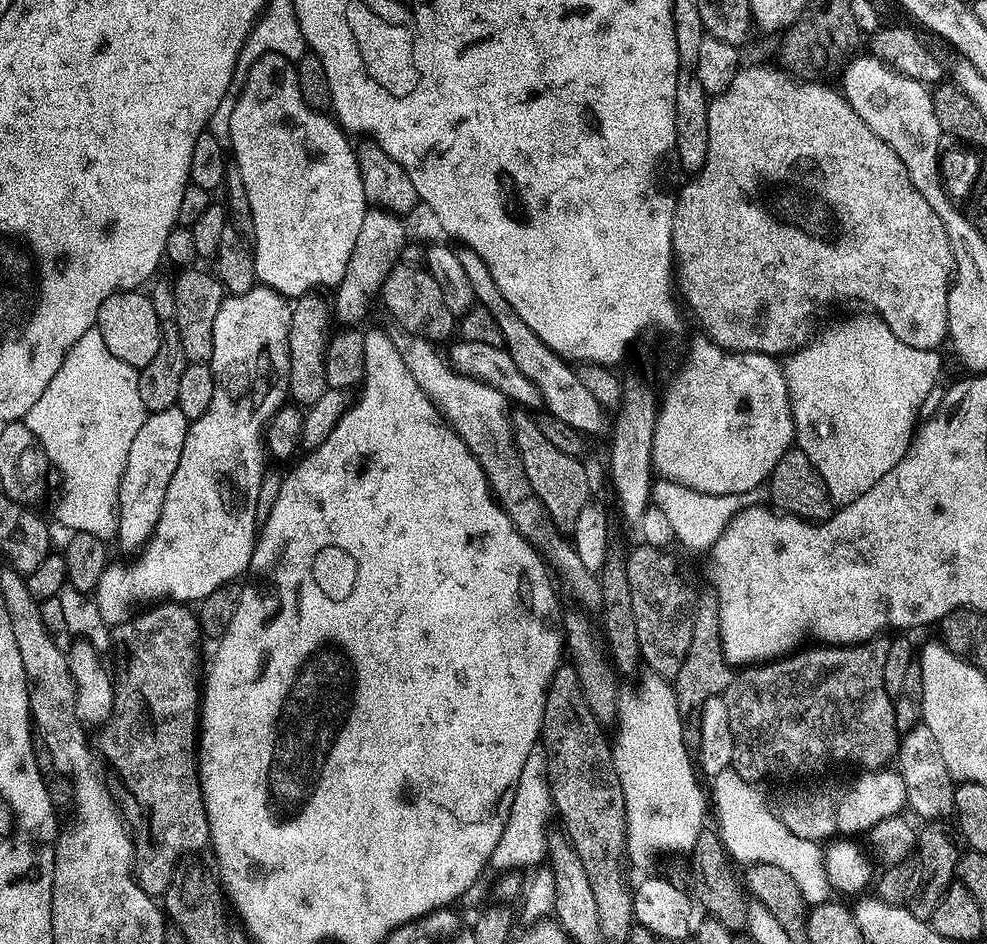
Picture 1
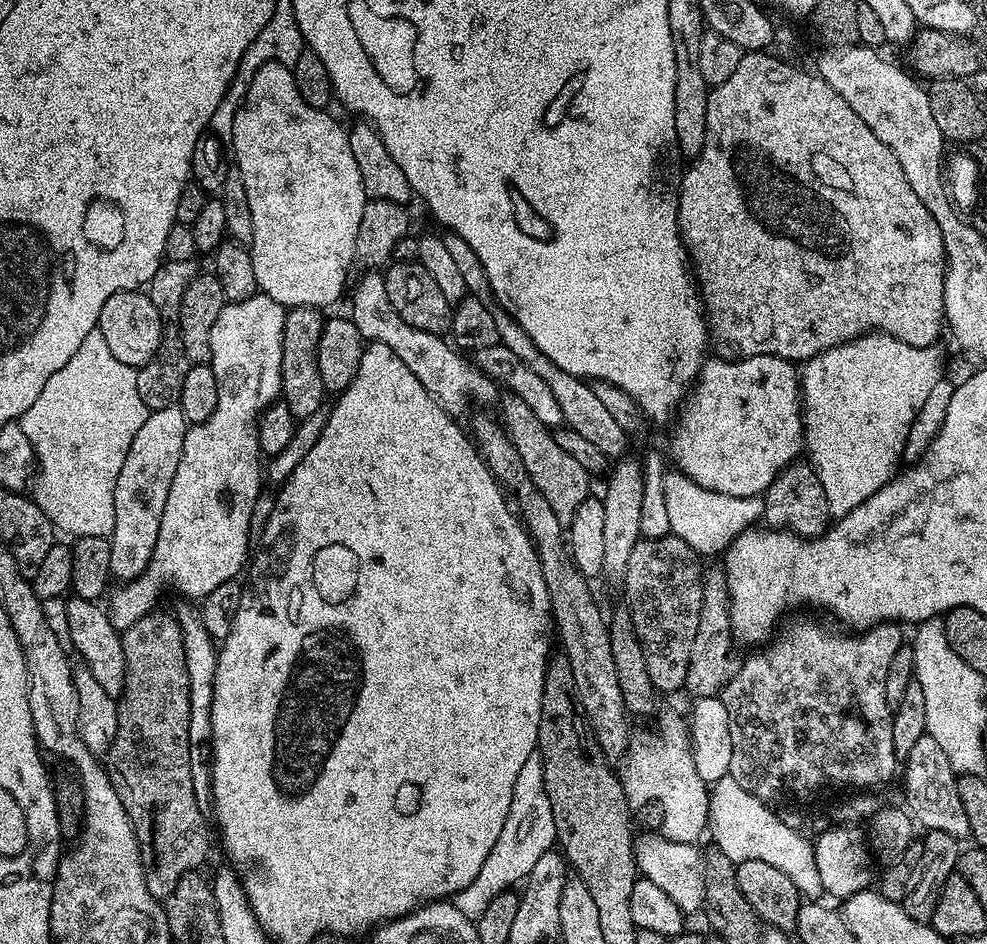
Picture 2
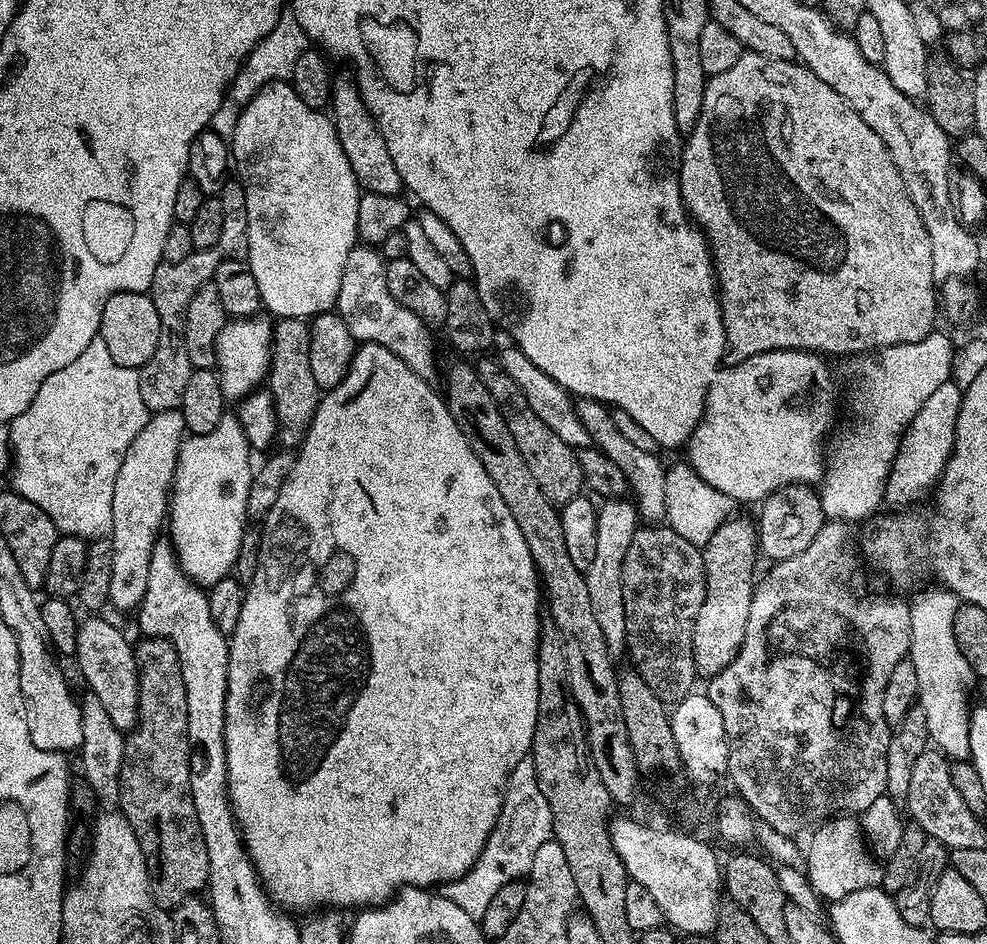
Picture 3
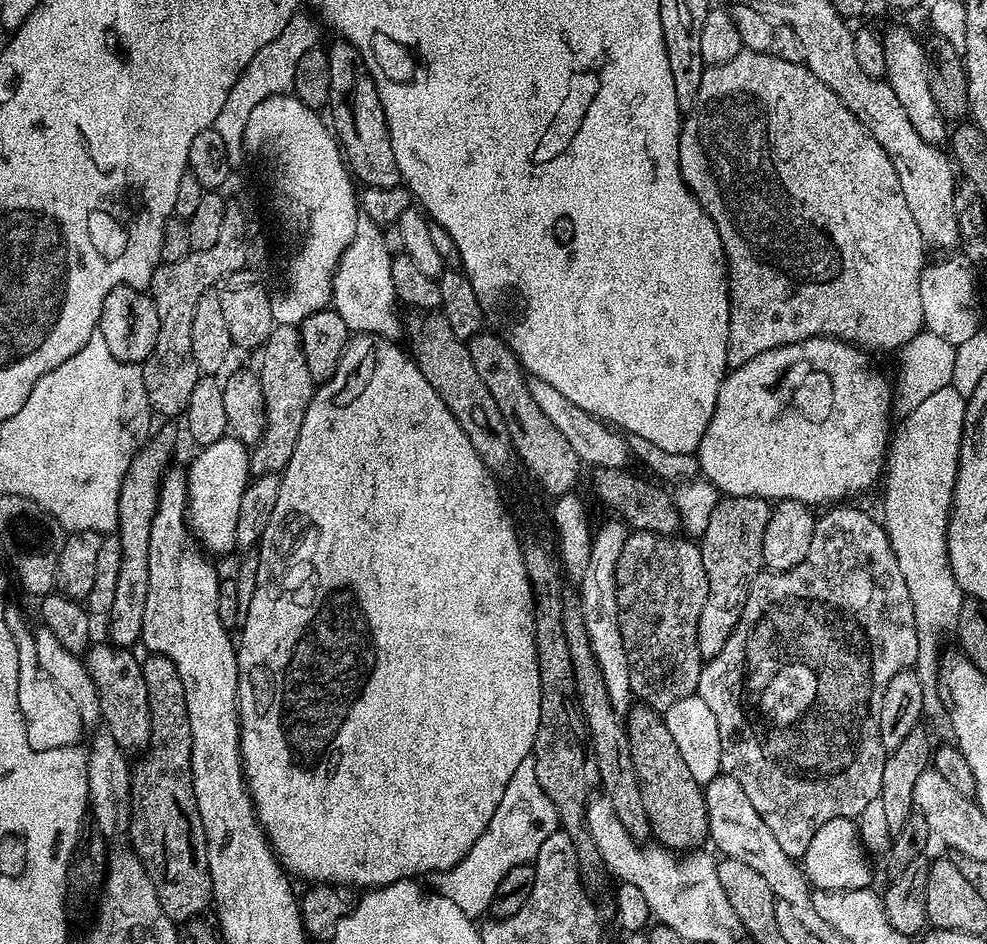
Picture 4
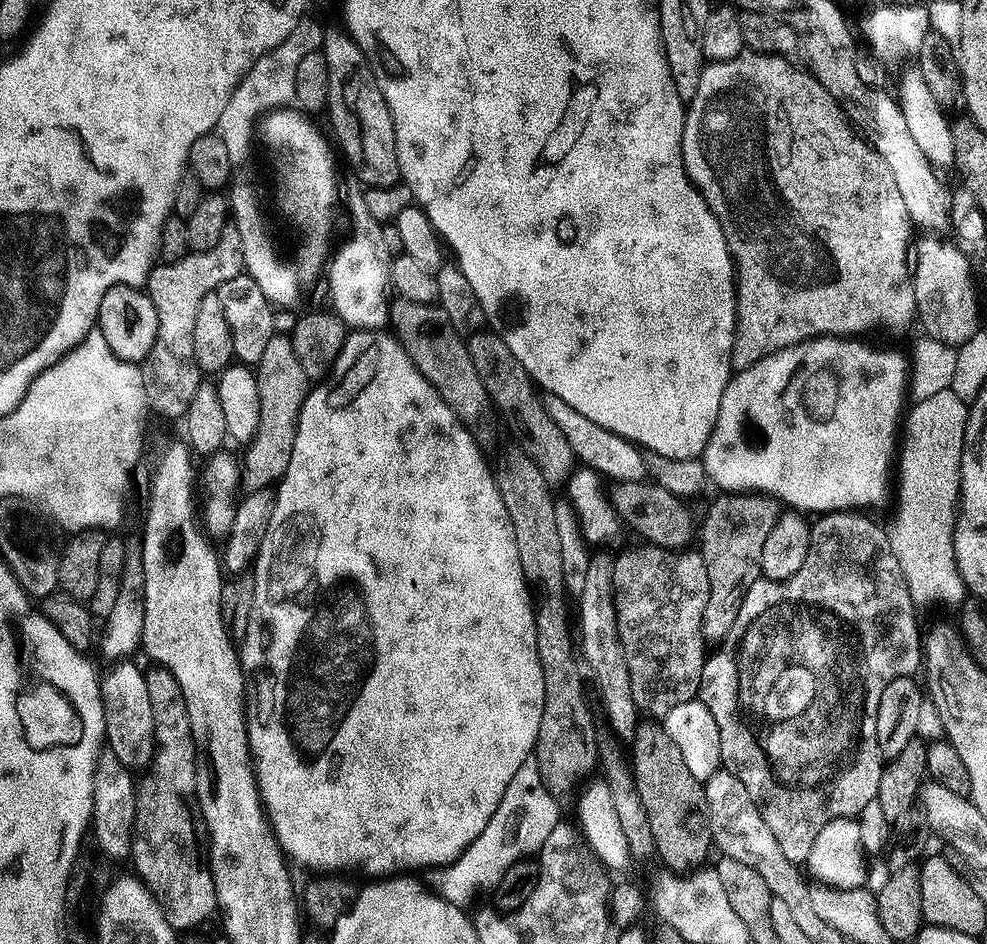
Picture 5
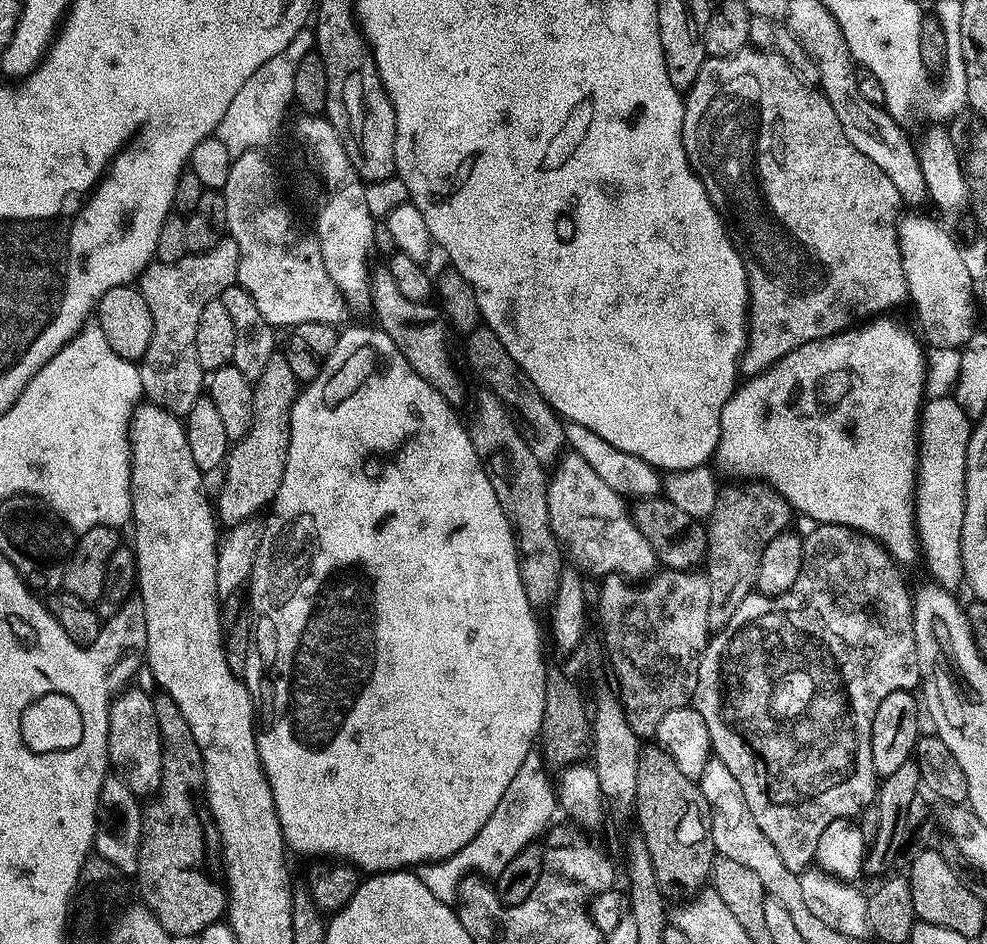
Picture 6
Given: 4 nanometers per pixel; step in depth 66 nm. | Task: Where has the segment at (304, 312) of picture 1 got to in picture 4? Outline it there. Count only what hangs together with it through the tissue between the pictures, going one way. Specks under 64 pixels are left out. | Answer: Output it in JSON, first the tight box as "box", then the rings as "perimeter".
{"box":[250,324,314,477],"perimeter":[[[276,324],[262,345],[258,375],[262,398],[266,402],[266,426],[262,438],[250,452],[250,472],[253,477],[283,473],[284,467],[294,458],[298,434],[302,434],[302,421],[312,401],[314,381],[302,354],[300,330],[295,324]]]}

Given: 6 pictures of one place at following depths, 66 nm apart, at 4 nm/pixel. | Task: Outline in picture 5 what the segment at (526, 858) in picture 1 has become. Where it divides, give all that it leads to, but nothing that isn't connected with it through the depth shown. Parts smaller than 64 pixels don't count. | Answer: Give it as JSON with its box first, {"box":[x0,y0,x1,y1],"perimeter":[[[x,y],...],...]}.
{"box":[427,755,562,909],"perimeter":[[[535,755],[528,756],[526,762],[518,766],[514,778],[510,778],[510,786],[506,786],[506,794],[502,794],[502,802],[498,802],[494,818],[486,822],[486,830],[482,830],[482,834],[466,846],[464,853],[453,864],[431,869],[427,873],[427,887],[446,902],[467,909],[476,892],[483,888],[496,888],[498,882],[502,882],[502,874],[506,874],[514,862],[539,853],[554,826],[562,820],[556,800],[557,797],[544,784]]]}

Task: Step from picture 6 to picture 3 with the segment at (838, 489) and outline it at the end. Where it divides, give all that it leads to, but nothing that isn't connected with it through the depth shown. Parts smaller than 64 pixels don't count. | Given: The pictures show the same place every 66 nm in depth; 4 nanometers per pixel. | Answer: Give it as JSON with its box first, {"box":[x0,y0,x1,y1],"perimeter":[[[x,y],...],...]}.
{"box":[686,348,836,502],"perimeter":[[[791,348],[790,350],[774,350],[773,352],[763,352],[753,356],[745,356],[737,359],[736,364],[721,367],[716,377],[710,382],[708,387],[708,397],[704,403],[704,413],[694,430],[694,434],[689,438],[686,445],[687,463],[690,464],[706,483],[716,490],[726,494],[735,502],[741,500],[756,500],[762,502],[774,490],[785,488],[791,484],[815,485],[823,481],[824,466],[826,463],[826,441],[829,439],[828,427],[832,424],[832,419],[836,416],[836,380],[832,377],[832,368],[827,364],[829,361],[818,352],[799,352]]]}

